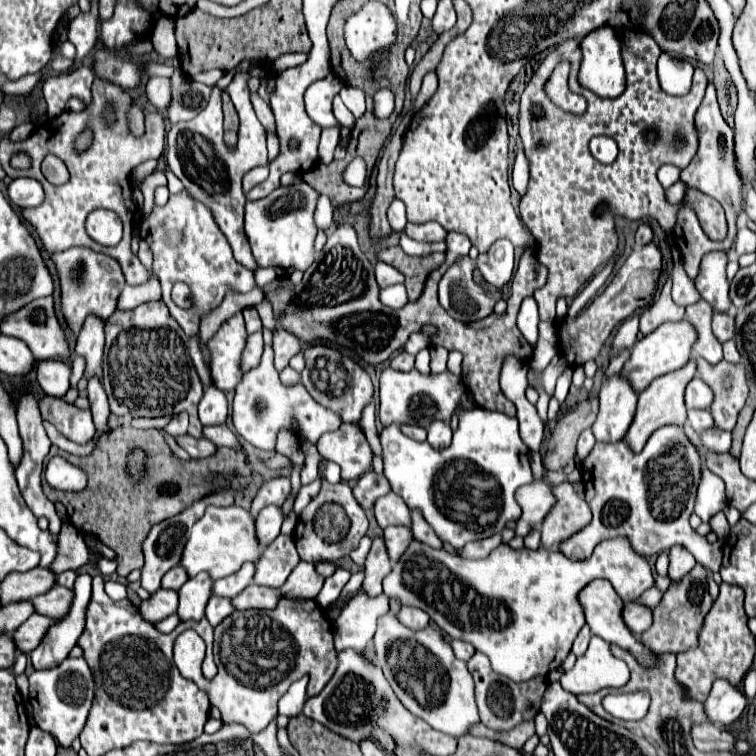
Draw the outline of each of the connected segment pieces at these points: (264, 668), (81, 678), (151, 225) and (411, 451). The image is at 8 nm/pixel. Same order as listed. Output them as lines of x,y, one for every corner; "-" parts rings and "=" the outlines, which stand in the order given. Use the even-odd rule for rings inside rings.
281,598
275,610
237,610
215,628
213,654
217,662
217,676
211,682
201,682
201,688
209,692
211,706
221,710
223,722
243,724
249,732
261,732
277,710
277,700
289,690
289,686
303,678
311,678
311,696
319,694
337,670
337,652
333,646
333,622
317,602
293,602
=
67,658
53,670
33,672
29,676
29,694
37,726
49,732
59,746
69,748
81,734
93,702
93,676
87,662
83,658
=
187,190
173,194
165,206
155,206
149,218
141,220
139,236
153,252
153,272
161,280
163,302
187,336
198,333
201,317
222,302
227,290
245,294
259,288
253,272
235,262
225,234
219,230
215,218
211,218
211,210
207,210
203,202
191,198
-
175,282
185,282
190,287
193,300
191,308
183,310
171,300
171,288
=
476,406
473,409
461,409
458,419
453,442
445,450
435,450
427,442
417,442
405,436
399,424
391,424
379,434
383,446
383,472
391,482
393,492
405,500
409,510
419,510
425,522
435,530
435,534
443,542
449,542
453,548
463,548
467,542
499,534
507,522
517,520
521,516
521,506
515,500
515,492
519,486
533,480
529,466
529,448
519,436
517,418

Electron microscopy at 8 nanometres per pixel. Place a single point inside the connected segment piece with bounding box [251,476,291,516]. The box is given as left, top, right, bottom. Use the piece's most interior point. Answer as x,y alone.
275,491

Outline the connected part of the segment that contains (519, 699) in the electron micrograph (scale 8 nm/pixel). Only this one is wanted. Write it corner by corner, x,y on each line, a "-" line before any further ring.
475,652
467,664
469,664
469,672
471,672
473,680
475,680
475,700
477,700
479,716
481,716
481,722
487,728
493,728
493,730
511,730
513,726
521,724
523,720
535,718
535,714
539,712
539,706
541,706
543,692
547,688
547,678
539,678
537,676
533,680
517,684
513,680
503,678
501,674
495,674
491,670
489,658
483,656
481,652

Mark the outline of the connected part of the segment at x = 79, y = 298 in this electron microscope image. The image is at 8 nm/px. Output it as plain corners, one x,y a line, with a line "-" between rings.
69,248
69,250
53,254
53,260
57,264
59,282
61,282
63,316
75,334
79,332
83,320
89,314
95,314
95,316
101,316
103,320
107,320
117,310
117,300
123,292
125,278
123,278
123,270
119,270
119,262
115,262
115,258
97,254
91,248

